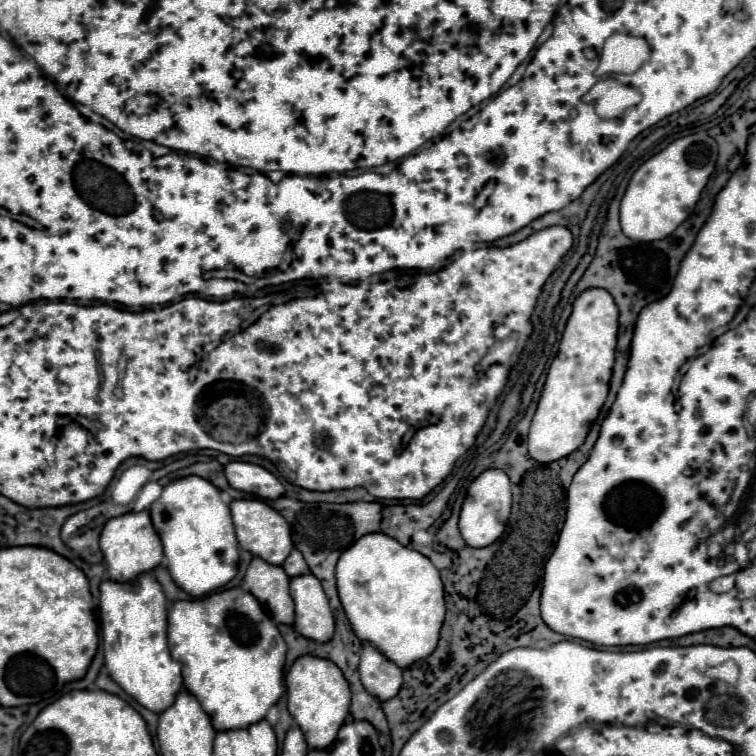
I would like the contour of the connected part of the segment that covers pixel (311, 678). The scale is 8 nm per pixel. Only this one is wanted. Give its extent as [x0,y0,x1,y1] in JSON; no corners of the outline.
[286,656,350,748]

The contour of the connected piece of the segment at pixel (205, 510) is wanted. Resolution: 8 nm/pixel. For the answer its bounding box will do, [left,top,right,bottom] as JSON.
[148,476,240,598]

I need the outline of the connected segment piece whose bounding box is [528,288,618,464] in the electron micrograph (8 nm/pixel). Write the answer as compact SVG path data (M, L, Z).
M590 288L584 294L580 294L574 302L572 316L568 318L558 356L554 358L548 378L538 402L538 410L532 418L530 432L528 432L528 450L534 460L540 464L550 464L556 462L570 452L574 452L578 446L584 444L586 440L586 422L594 422L606 402L608 388L610 388L610 378L612 378L612 366L614 366L614 354L616 354L616 344L618 344L618 306L614 298L602 290L602 288Z

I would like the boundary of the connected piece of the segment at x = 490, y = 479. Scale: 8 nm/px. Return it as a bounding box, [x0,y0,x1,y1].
[460,470,512,548]

